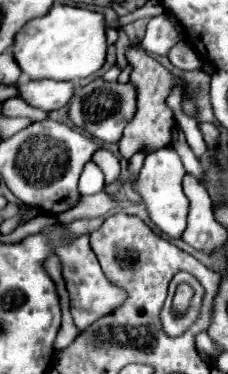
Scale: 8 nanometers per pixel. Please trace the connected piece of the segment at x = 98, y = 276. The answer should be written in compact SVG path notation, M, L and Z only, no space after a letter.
M58 223L46 227L42 233L52 239L52 245L56 247L56 253L64 263L64 279L66 279L66 287L68 287L68 293L70 293L70 299L72 299L72 317L74 317L74 323L80 331L86 331L86 327L90 327L94 321L98 321L104 315L114 313L118 307L124 305L124 301L128 299L128 293L120 285L106 279L106 275L100 269L100 263L98 263L96 255L90 249L88 237L76 239L74 243L68 245L64 239L60 239L62 231L58 229Z

